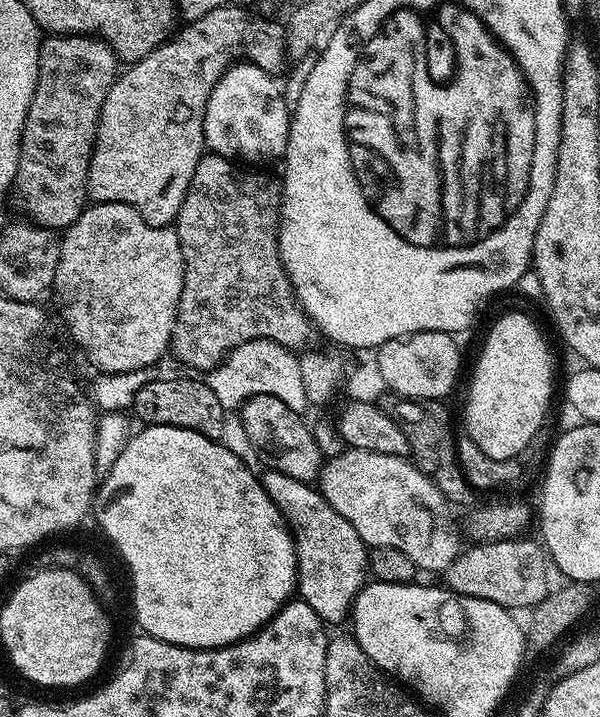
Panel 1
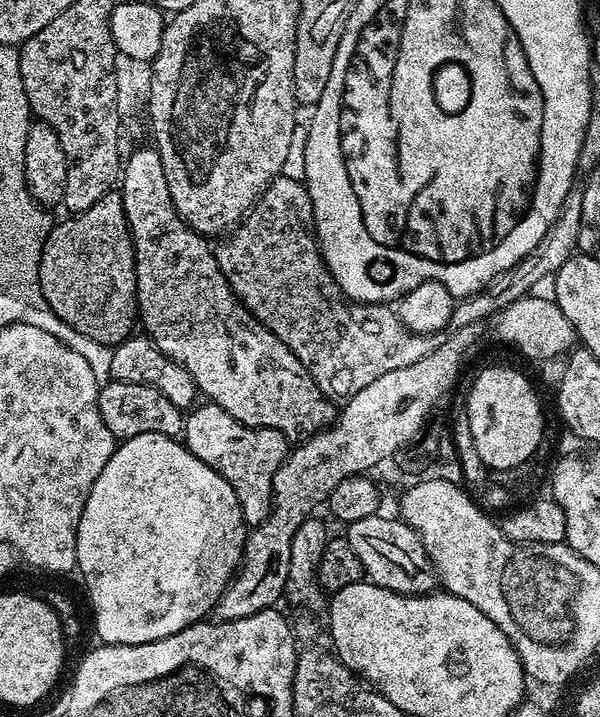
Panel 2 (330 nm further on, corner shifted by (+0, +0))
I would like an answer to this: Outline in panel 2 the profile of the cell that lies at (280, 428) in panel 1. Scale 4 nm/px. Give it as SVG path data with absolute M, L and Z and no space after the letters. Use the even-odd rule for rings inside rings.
M377 514L362 518L347 525L346 539L354 546L354 554L364 567L364 575L369 581L386 590L394 590L403 596L424 596L437 591L438 577L432 560L422 546L422 538L399 518Z

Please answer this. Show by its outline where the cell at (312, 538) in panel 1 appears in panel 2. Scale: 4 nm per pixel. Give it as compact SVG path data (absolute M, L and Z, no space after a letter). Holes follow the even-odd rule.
M202 404L193 407L184 417L183 443L195 456L202 458L206 466L230 482L240 503L245 525L260 524L272 509L272 479L290 451L290 441L273 428L251 428L230 418L230 414L217 404Z

